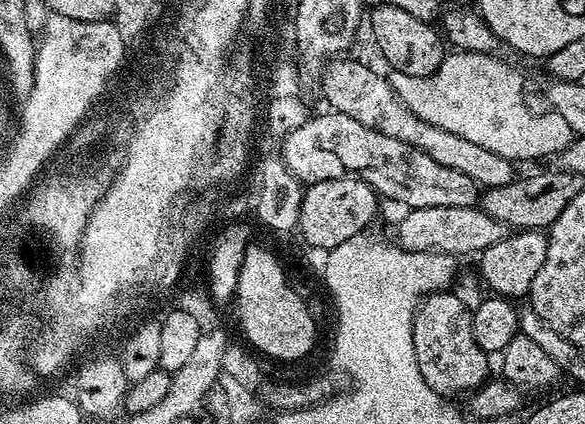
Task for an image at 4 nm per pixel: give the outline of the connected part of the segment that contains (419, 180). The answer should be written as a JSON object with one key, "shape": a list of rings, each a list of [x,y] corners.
{"shape":[[[332,111],[324,112],[318,117],[310,116],[301,127],[291,131],[282,141],[282,151],[286,156],[287,165],[302,184],[310,185],[315,182],[325,182],[327,179],[353,176],[367,182],[376,190],[378,196],[387,197],[408,210],[423,207],[469,207],[478,204],[481,194],[480,186],[467,175],[437,163],[431,156],[407,143],[399,143],[399,139],[391,139],[391,135],[383,135],[379,131],[371,131],[363,127],[363,123],[355,123],[351,115]]]}

